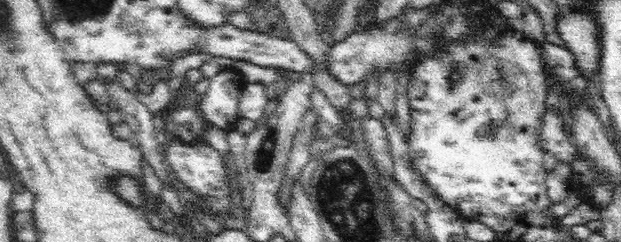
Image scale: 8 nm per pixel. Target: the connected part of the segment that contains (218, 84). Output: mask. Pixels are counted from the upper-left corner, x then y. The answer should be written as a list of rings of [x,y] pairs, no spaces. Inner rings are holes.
[[[223,71],[209,78],[209,86],[204,94],[201,94],[201,101],[198,107],[199,115],[209,124],[219,128],[232,128],[236,124],[239,128],[239,87],[243,85],[244,79],[237,71]]]

